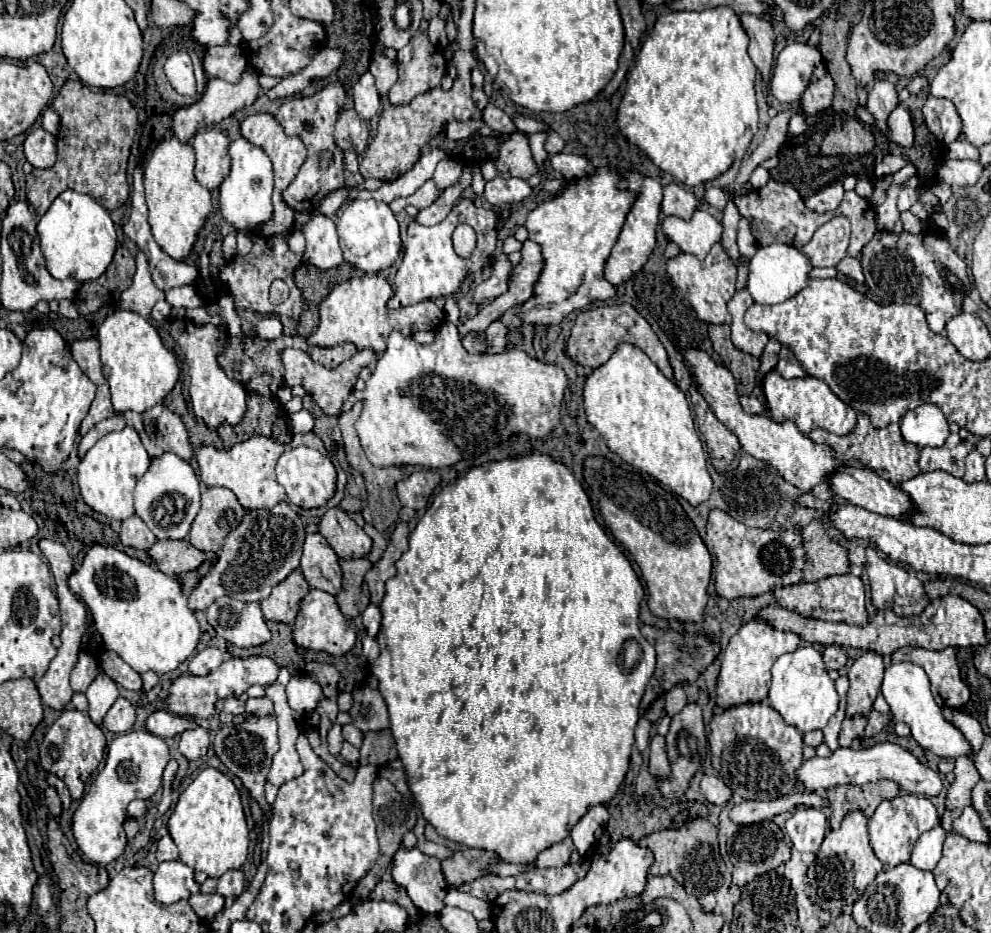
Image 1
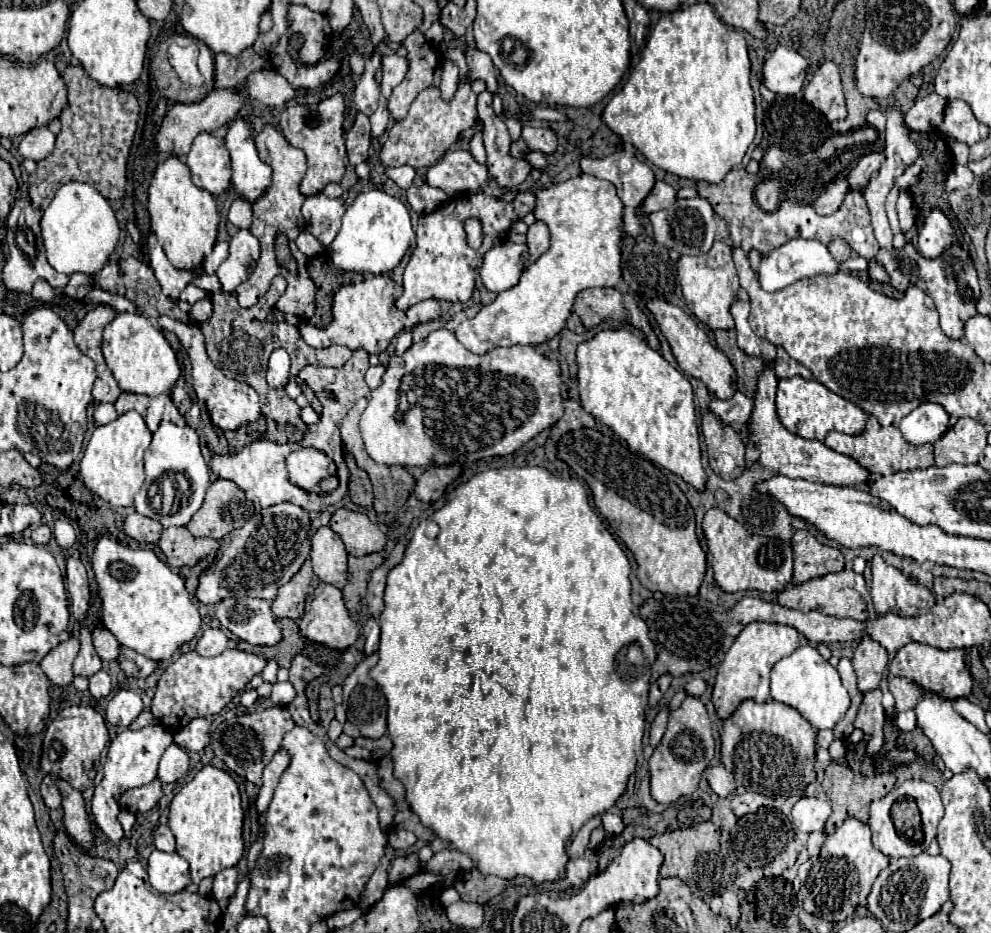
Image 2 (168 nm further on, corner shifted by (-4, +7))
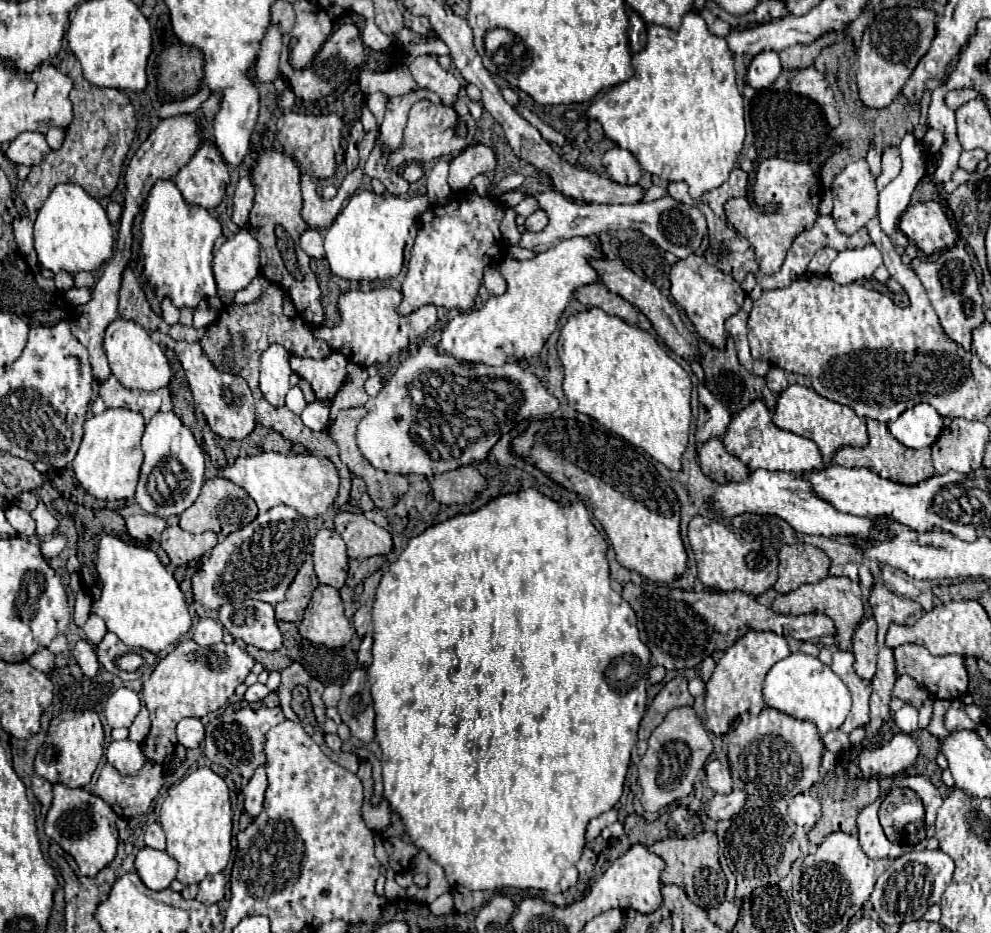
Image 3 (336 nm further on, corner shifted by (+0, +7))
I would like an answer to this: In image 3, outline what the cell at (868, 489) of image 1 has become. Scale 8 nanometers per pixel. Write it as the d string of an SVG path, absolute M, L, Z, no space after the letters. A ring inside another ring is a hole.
M754 400L750 406L746 406L740 414L732 418L724 434L724 446L730 454L738 456L750 470L764 468L764 470L782 470L782 472L802 474L802 472L814 472L814 470L824 470L832 466L832 462L826 462L822 458L818 446L812 440L802 438L794 432L780 430L772 422L772 414L762 400Z

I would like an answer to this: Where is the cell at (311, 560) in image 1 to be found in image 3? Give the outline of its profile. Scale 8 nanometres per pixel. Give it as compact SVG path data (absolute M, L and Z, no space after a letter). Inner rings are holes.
M320 530L316 534L312 558L318 582L340 590L348 572L348 556L346 544L336 530Z

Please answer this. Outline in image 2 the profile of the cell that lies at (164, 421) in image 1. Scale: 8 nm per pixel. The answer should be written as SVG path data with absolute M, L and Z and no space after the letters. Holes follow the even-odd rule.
M122 392L118 396L118 400L114 402L116 412L124 414L128 410L136 410L138 414L142 414L146 426L150 428L150 432L154 432L158 428L158 424L168 418L174 424L184 424L182 414L178 412L178 408L172 404L168 394L160 394L156 398L148 398L144 394L130 394L130 392Z

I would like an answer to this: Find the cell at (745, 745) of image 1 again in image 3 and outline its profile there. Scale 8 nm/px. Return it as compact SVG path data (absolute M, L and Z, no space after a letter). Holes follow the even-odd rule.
M776 708L764 710L764 718L750 720L748 714L738 716L726 734L730 768L746 784L748 794L756 794L762 800L790 800L800 792L810 790L820 780L820 758L824 744L818 728L812 722L792 718Z

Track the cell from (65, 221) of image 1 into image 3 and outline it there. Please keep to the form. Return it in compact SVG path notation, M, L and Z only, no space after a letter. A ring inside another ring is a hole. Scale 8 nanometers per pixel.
M58 184L38 212L34 224L34 248L38 252L40 268L48 268L54 274L60 270L70 274L98 270L112 256L114 248L114 234L106 210L82 186Z

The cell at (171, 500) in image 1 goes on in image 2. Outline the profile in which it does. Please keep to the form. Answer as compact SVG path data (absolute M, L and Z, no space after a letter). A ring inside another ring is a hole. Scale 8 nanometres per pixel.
M160 422L158 430L152 434L152 442L144 454L146 482L136 494L134 508L152 520L158 520L164 528L186 526L192 514L202 506L204 492L210 484L210 470L200 452L200 438L190 426L176 426L172 422ZM154 500L160 500L156 508Z

